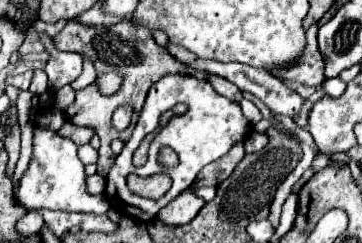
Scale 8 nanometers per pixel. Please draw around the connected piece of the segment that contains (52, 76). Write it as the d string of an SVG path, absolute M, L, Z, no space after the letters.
M42 36L46 50L50 52L50 60L46 64L46 74L48 74L48 86L50 92L56 92L58 88L74 82L82 74L82 56L80 54L68 54L68 52L58 52L52 44L52 38Z

